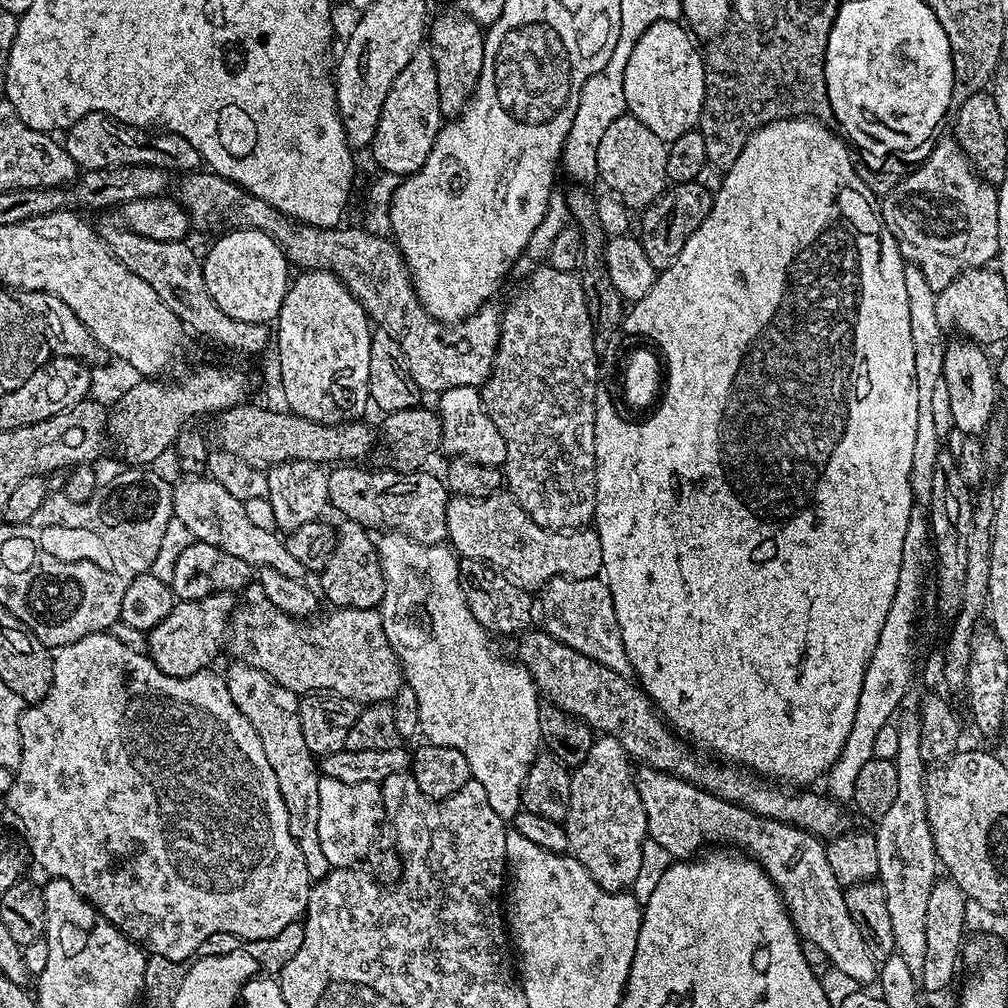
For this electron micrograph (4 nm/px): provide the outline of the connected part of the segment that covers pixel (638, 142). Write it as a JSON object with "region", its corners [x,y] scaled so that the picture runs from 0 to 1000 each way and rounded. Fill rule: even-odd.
{"region":[[[620,113],[615,115],[597,133],[597,141],[593,145],[593,169],[595,170],[595,179],[600,183],[602,189],[610,193],[611,197],[625,208],[638,208],[645,203],[650,202],[654,194],[659,193],[664,186],[665,180],[661,173],[661,153],[663,152],[663,143],[657,137],[639,125],[633,117]]]}

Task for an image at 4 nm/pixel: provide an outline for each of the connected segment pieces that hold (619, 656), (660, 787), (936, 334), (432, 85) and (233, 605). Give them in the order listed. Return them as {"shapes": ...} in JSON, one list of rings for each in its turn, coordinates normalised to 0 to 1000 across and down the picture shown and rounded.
{"shapes":[[[[552,571],[535,588],[534,603],[535,606],[536,603],[540,606],[539,626],[544,627],[554,637],[567,642],[617,671],[622,672],[627,667],[621,653],[621,641],[617,641],[617,629],[613,625],[609,597],[598,574],[566,575],[563,571]]],[[[635,760],[629,769],[641,804],[643,827],[649,835],[669,851],[689,850],[697,837],[725,839],[741,847],[768,875],[795,934],[803,932],[813,938],[822,947],[827,960],[847,970],[852,978],[861,978],[864,972],[866,975],[870,971],[871,953],[863,946],[855,927],[851,927],[843,903],[839,903],[838,882],[823,861],[814,830],[788,818],[754,811],[657,764]]],[[[898,261],[897,271],[899,272],[899,297],[903,303],[903,335],[907,335],[907,383],[911,385],[911,427],[907,431],[907,451],[903,457],[903,486],[905,495],[910,501],[921,502],[926,485],[927,462],[935,445],[935,435],[927,424],[925,390],[930,378],[937,375],[937,356],[941,338],[937,337],[938,327],[932,322],[928,308],[930,291],[923,284],[923,280],[919,280],[919,272],[915,272],[915,268],[911,268],[909,262],[903,261]]],[[[424,47],[416,48],[411,58],[407,58],[403,69],[391,77],[387,93],[383,93],[383,105],[379,105],[379,117],[375,117],[373,132],[367,144],[373,167],[378,171],[390,171],[398,177],[408,175],[423,161],[438,126],[435,69],[431,69],[428,51]]],[[[213,587],[210,591],[195,595],[175,597],[165,613],[147,625],[147,650],[161,665],[161,669],[170,671],[188,671],[211,662],[214,650],[220,647],[224,639],[226,621],[230,608],[236,602],[235,592],[229,587]]]]}

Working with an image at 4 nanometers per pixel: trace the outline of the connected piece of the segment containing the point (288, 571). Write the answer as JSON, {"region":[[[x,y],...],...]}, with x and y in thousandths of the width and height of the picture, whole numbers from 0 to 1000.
{"region":[[[188,471],[179,481],[176,479],[172,483],[171,511],[181,516],[193,537],[216,542],[216,546],[224,546],[224,550],[232,550],[232,554],[248,558],[251,564],[271,563],[292,577],[301,576],[302,571],[307,570],[306,563],[288,550],[283,537],[273,527],[252,522],[244,512],[242,497],[232,494],[232,490],[225,488],[215,476],[205,471]]]}

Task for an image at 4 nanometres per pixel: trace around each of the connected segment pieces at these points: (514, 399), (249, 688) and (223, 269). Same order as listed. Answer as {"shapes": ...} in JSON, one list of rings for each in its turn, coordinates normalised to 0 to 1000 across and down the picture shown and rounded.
{"shapes":[[[[536,264],[524,278],[524,283],[508,298],[504,307],[499,307],[496,314],[496,338],[492,344],[492,355],[488,360],[488,370],[475,386],[480,396],[482,407],[494,423],[498,435],[502,438],[502,458],[498,467],[503,487],[515,498],[518,506],[526,510],[526,514],[534,522],[549,526],[566,526],[577,524],[588,519],[591,510],[591,451],[589,450],[589,419],[591,418],[591,383],[594,375],[593,356],[589,349],[590,328],[587,323],[588,307],[583,306],[581,292],[578,291],[577,280],[571,270],[550,268],[547,264]]],[[[230,657],[224,666],[228,692],[232,692],[232,700],[240,704],[240,708],[252,720],[256,728],[256,736],[260,736],[260,744],[264,744],[264,756],[268,756],[268,764],[272,764],[272,772],[276,772],[276,784],[280,788],[280,796],[284,796],[284,808],[288,815],[288,831],[296,835],[296,843],[300,843],[300,851],[304,851],[304,863],[311,874],[320,871],[327,864],[323,855],[323,847],[319,847],[319,834],[315,831],[315,776],[319,769],[314,751],[304,740],[304,732],[300,732],[298,719],[298,694],[295,688],[284,685],[284,681],[276,681],[260,665],[252,665],[252,661],[244,661]]],[[[234,226],[226,228],[210,247],[206,254],[201,255],[202,275],[204,276],[204,288],[208,288],[208,296],[228,315],[236,315],[240,319],[260,319],[266,321],[273,318],[278,312],[278,305],[282,299],[282,294],[286,291],[288,281],[288,263],[278,243],[270,239],[267,234],[260,232],[254,226]]]]}

